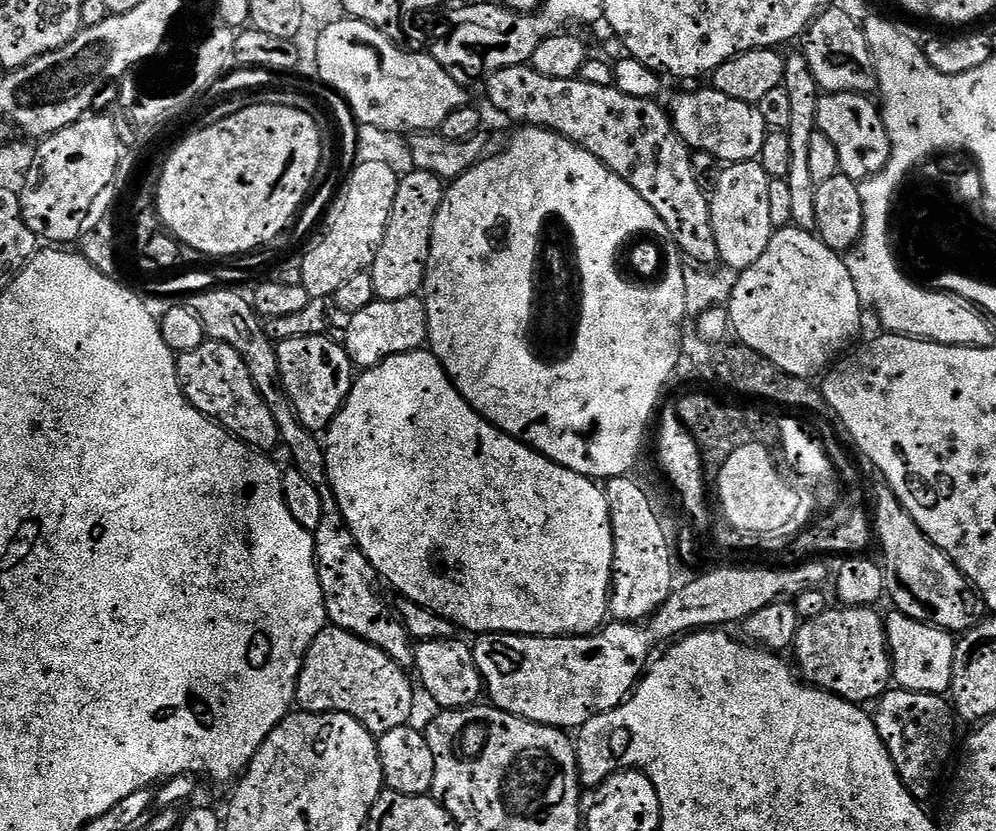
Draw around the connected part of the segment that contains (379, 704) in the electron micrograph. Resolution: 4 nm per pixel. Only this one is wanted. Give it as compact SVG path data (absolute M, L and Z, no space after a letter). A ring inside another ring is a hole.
M335 626L325 627L315 643L304 655L300 681L296 685L296 704L306 712L341 712L358 718L374 734L383 734L403 728L413 719L412 693L414 685L408 681L405 669L394 658L390 658L378 646L350 634Z

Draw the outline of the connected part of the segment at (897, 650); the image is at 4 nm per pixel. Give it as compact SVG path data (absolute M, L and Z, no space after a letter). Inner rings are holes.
M900 616L893 624L891 621L887 625L886 631L894 665L894 680L901 689L937 694L947 693L951 689L958 672L958 640L949 629L937 628L931 622L919 624L908 616Z

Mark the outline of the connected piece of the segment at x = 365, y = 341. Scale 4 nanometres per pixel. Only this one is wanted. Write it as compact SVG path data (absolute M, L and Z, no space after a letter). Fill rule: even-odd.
M419 295L401 300L372 301L366 310L360 310L350 318L352 333L346 339L346 347L361 369L372 368L381 360L397 356L399 352L411 352L425 343L428 331L428 311ZM421 343L421 344L420 344ZM361 364L361 365L360 365Z

